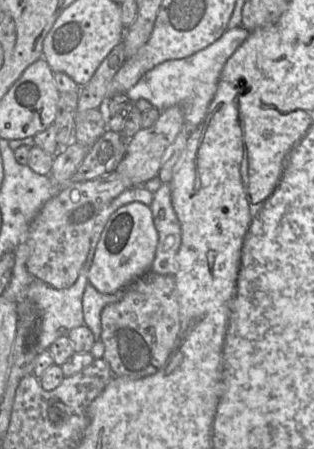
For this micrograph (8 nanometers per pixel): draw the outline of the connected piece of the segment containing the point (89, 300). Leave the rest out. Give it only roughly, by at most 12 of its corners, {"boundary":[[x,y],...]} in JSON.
{"boundary":[[88,283],[82,299],[84,325],[101,336],[103,308],[121,292],[105,294]]}

